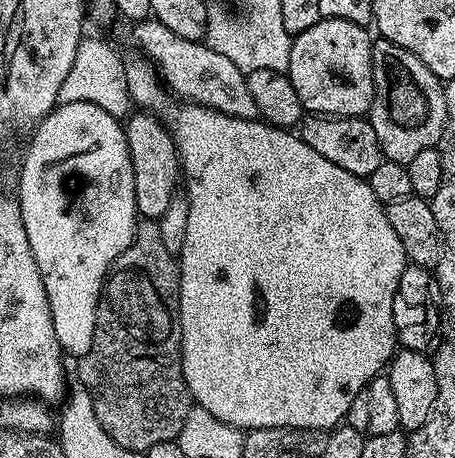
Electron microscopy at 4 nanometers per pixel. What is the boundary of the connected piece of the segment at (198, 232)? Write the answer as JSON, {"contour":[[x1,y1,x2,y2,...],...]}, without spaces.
{"contour":[[130,59,125,65,129,99,138,109,148,110,159,117,165,129,173,135,177,156,181,159,183,186,187,188,185,195,189,199,187,238,183,238,183,250,179,253,179,314,181,369,192,403,215,414,221,422,242,430,298,424,302,429,321,434,338,427,344,421,347,410,351,410,355,394,365,391,376,376,386,371,398,347,397,331,393,325,393,299,407,261,399,234,395,234,395,230,391,230,391,222,387,222,385,205,375,198,368,179,343,170,343,166,335,166,335,162,327,162,327,158,311,150,311,146,307,146,296,131,277,128,260,118,244,120,214,108,204,108,201,104,182,102,170,95,152,63,148,59,140,59]]}

